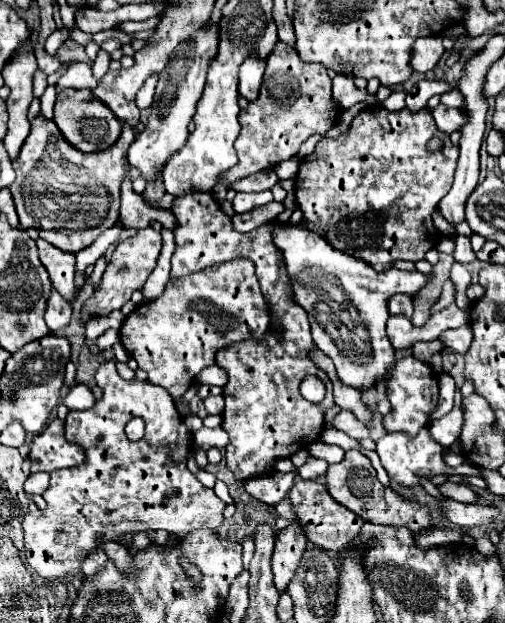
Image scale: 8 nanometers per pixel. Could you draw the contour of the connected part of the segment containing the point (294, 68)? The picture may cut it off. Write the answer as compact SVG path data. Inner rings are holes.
M278 42L274 52L266 58L266 72L264 72L264 80L262 80L262 88L260 88L260 96L248 104L246 110L242 110L238 114L240 120L240 136L236 138L236 152L240 162L230 168L230 172L226 172L226 176L222 176L222 184L230 186L250 174L256 174L260 170L272 170L276 168L280 162L292 158L298 154L300 144L314 134L326 134L338 120L340 116L340 106L338 102L332 98L332 78L328 76L328 70L322 68L322 64L306 64L300 60L296 48Z

